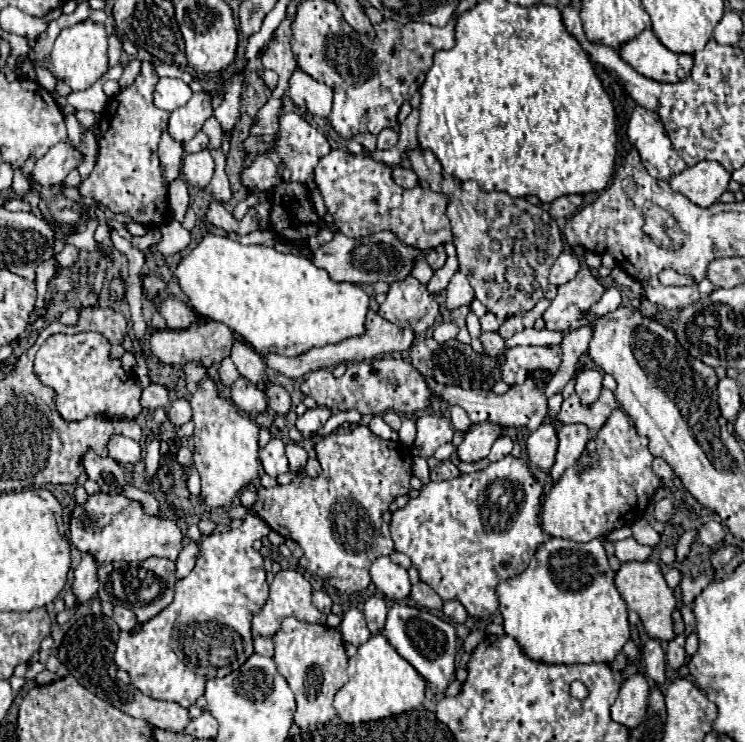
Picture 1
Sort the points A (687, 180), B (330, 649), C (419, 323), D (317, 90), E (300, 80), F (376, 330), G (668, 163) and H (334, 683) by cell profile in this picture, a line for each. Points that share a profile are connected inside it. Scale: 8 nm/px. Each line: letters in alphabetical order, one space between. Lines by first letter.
A
B H
C
D E
F
G

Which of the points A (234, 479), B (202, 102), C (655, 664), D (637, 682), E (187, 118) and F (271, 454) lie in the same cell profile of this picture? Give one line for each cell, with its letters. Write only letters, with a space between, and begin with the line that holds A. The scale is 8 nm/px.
A
B E
C
D
F

